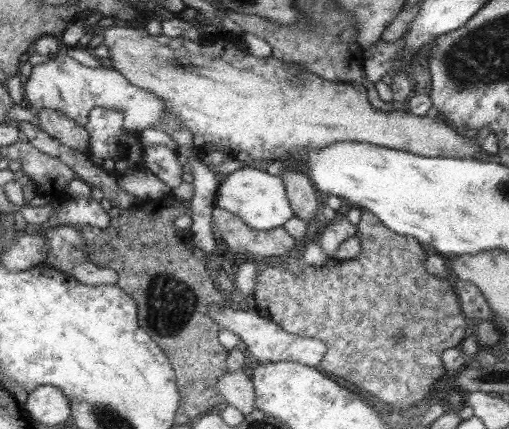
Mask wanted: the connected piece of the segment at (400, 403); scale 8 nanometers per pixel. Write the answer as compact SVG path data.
M361 208L361 215L361 221L356 226L355 233L355 238L361 243L361 251L357 254L357 257L345 261L338 260L335 266L331 266L330 268L307 264L307 267L300 275L285 270L281 265L263 264L257 273L253 298L255 299L256 311L259 313L259 316L266 316L267 319L279 324L280 327L283 327L283 330L291 334L321 339L326 344L326 352L319 364L319 370L325 373L331 372L331 374L335 374L335 376L351 382L359 390L371 394L373 398L381 400L383 402L381 408L385 412L393 410L393 408L406 410L411 405L424 404L425 396L435 388L435 384L441 382L441 380L445 380L445 376L451 373L443 367L441 356L447 349L457 347L462 342L464 332L467 330L467 320L465 320L465 316L460 309L460 304L454 290L442 278L429 274L425 269L424 262L427 260L429 253L423 249L423 244L412 236L399 235L386 228L365 208Z

